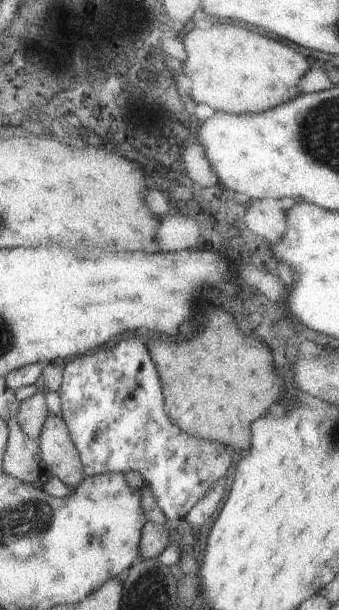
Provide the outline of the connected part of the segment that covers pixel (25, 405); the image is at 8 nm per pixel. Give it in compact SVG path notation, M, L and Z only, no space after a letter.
M38 391L34 396L20 401L16 422L26 436L38 441L42 424L49 414L46 402L44 402L44 391Z

